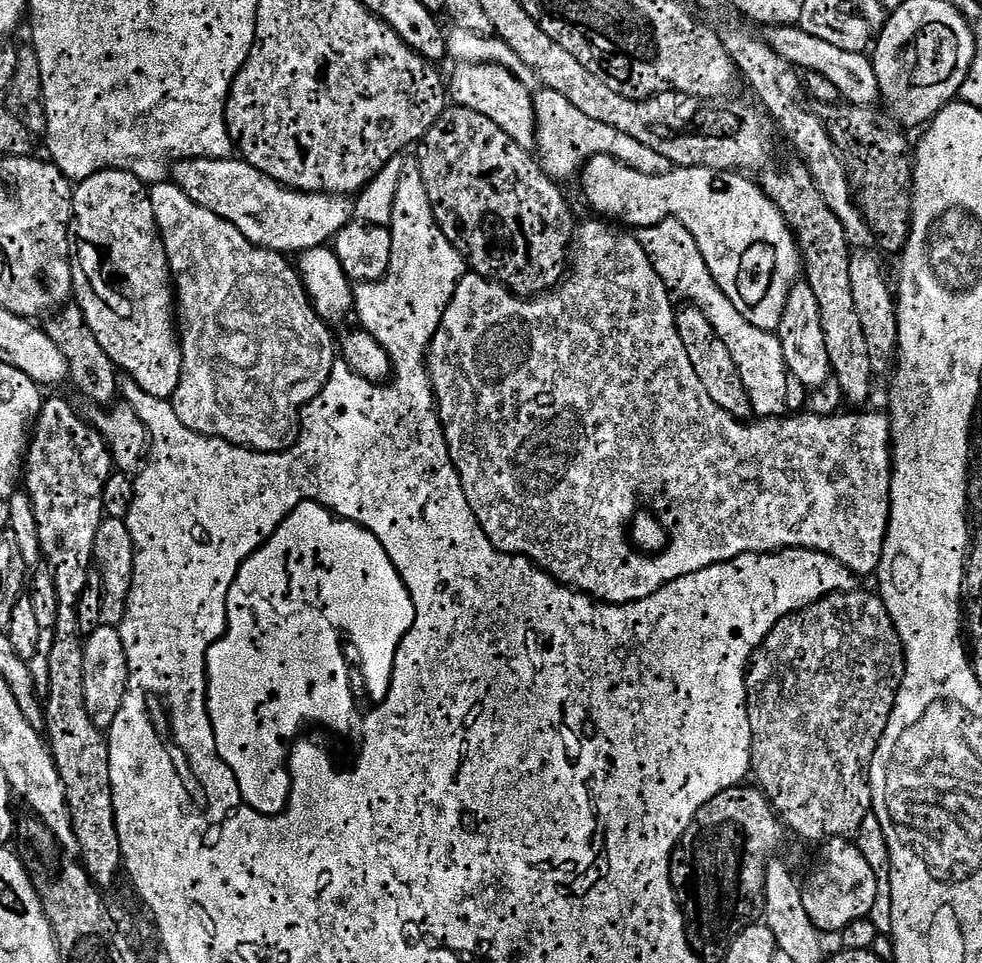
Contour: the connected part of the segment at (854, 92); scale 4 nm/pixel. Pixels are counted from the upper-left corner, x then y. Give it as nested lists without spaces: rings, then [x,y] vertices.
[[[800,26],[765,27],[762,38],[797,70],[803,70],[805,73],[807,73],[806,71],[817,72],[822,79],[829,80],[844,95],[841,97],[847,103],[872,106],[881,99],[878,74],[874,70],[871,59],[865,53],[839,49],[832,45],[827,38],[808,34]]]

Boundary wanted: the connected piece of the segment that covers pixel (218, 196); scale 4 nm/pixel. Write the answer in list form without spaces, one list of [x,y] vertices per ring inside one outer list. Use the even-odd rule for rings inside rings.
[[[243,158],[226,160],[178,160],[171,173],[171,179],[190,199],[206,210],[222,217],[227,224],[233,224],[251,244],[268,248],[281,254],[299,254],[311,248],[323,248],[335,241],[347,224],[353,219],[354,204],[346,196],[326,196],[322,192],[298,192],[270,178],[262,170],[249,164]]]

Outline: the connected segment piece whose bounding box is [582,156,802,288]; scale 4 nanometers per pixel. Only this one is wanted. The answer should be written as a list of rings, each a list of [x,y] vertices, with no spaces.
[[[593,156],[582,169],[582,177],[584,176],[584,196],[588,199],[588,204],[601,217],[607,218],[612,222],[619,222],[621,225],[627,226],[632,230],[641,228],[653,227],[656,224],[662,223],[664,220],[671,218],[676,219],[686,229],[690,230],[690,234],[694,236],[697,246],[701,250],[701,254],[712,266],[712,271],[716,277],[719,277],[720,284],[724,288],[793,288],[801,279],[802,276],[802,255],[800,246],[796,241],[795,235],[791,228],[788,227],[788,221],[784,219],[783,214],[778,210],[776,203],[764,193],[763,187],[759,183],[756,184],[747,175],[738,172],[719,172],[713,168],[677,168],[673,167],[672,171],[662,174],[661,176],[651,176],[644,174],[638,170],[631,168],[629,164],[622,163],[621,160],[616,160],[613,156]]]

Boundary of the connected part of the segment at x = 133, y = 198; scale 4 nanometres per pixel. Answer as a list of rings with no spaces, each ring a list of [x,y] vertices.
[[[121,168],[95,172],[75,185],[72,194],[74,263],[72,286],[75,303],[80,303],[82,319],[97,340],[105,357],[121,373],[127,374],[159,400],[171,401],[184,373],[184,349],[174,315],[174,273],[168,265],[164,239],[156,225],[152,197],[144,181]]]

